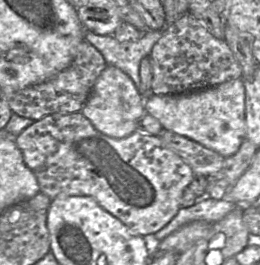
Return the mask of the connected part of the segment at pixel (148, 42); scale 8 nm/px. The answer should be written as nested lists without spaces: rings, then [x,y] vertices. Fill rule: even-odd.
[[[165,28],[157,31],[147,30],[135,42],[119,42],[114,35],[97,35],[85,30],[84,39],[102,54],[107,65],[117,67],[127,74],[140,92],[140,62],[143,58],[149,57],[164,30]]]

